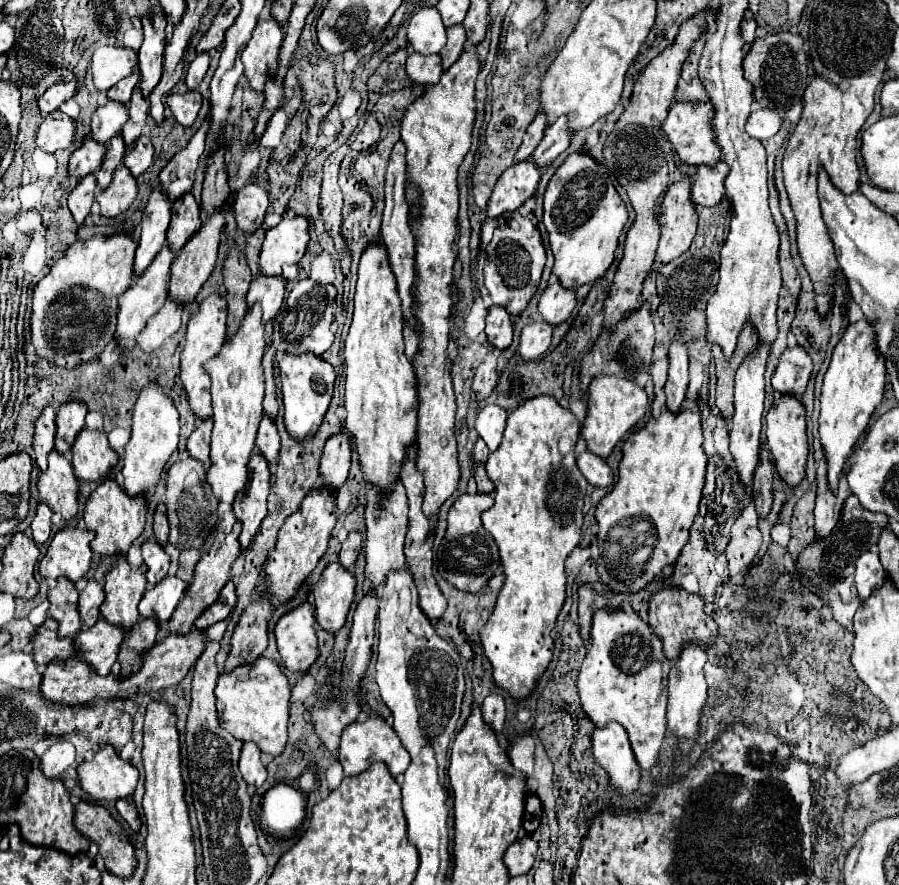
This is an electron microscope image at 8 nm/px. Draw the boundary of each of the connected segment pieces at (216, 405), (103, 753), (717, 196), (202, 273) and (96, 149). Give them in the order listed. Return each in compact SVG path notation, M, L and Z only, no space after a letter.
M255 305L251 311L247 311L239 331L229 341L225 341L221 353L205 365L213 383L211 397L213 397L213 421L215 421L207 483L211 485L211 491L219 501L217 523L221 523L225 511L231 511L231 503L235 495L243 491L243 487L247 485L247 475L249 475L247 463L255 447L259 423L263 419L263 397L265 397L265 381L261 367L263 353L265 353L265 341L263 341L261 307Z
M103 747L95 753L93 761L83 761L79 767L77 767L77 775L79 775L79 783L83 787L83 791L87 791L95 801L111 801L115 803L117 799L117 811L119 815L129 823L129 827L133 831L139 831L141 827L141 821L139 821L139 815L135 811L135 807L131 807L125 799L131 799L133 793L135 793L135 787L137 787L137 781L139 781L139 771L129 763L129 761L123 761L115 751L113 747Z
M723 161L715 165L697 167L691 199L695 205L717 205L723 199L723 179L727 177L727 165Z
M217 211L213 215L207 215L201 229L185 243L185 247L173 259L171 283L169 283L169 301L173 301L175 305L183 307L187 303L193 303L195 295L199 293L203 283L209 279L209 275L215 267L215 261L217 261L217 247L219 247L219 239L221 239L221 229L225 225L225 213L227 211Z
M87 137L85 143L69 159L69 175L75 179L83 179L83 175L95 173L103 163L105 151L107 151L107 147L93 141L91 137Z

